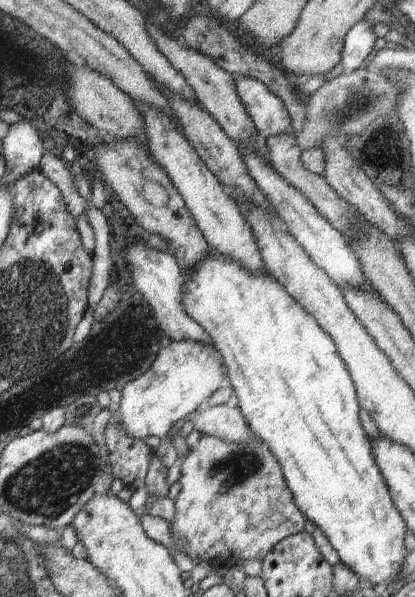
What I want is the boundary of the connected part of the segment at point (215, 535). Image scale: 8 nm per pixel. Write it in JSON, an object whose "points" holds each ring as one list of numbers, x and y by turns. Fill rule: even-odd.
{"points":[[202,435,197,444,190,448,186,458,177,463,181,470,178,482,181,489,175,498,176,516,170,528,171,534,184,542,182,552,194,565,203,561,218,564,222,560,238,560,240,563,250,558,263,560,278,542,305,530,307,519,294,502,276,456,268,444,257,437,240,444]]}

